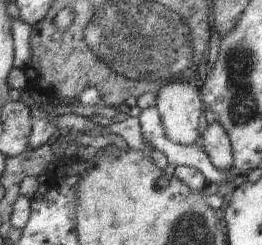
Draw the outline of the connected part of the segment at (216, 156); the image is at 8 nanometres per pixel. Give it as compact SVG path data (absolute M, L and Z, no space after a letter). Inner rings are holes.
M219 122L203 124L199 142L215 169L234 171L233 149L227 133Z

